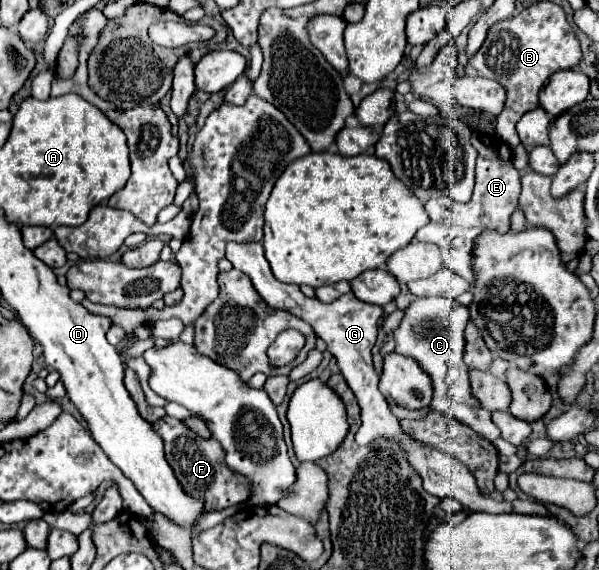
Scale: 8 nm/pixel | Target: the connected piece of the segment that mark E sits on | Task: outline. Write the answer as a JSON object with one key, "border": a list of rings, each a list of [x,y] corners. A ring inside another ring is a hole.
{"border":[[[477,132],[471,136],[471,142],[479,154],[477,168],[475,168],[475,188],[473,188],[471,200],[465,204],[459,204],[447,196],[427,200],[425,210],[427,210],[431,222],[427,226],[423,226],[409,244],[413,244],[413,242],[437,244],[437,248],[441,250],[441,268],[455,270],[467,284],[473,286],[475,284],[473,256],[475,256],[477,238],[485,230],[495,230],[499,234],[509,232],[509,218],[517,208],[517,198],[519,198],[519,190],[521,190],[521,174],[513,166],[511,148],[507,144],[503,144],[501,138],[497,138],[495,134]],[[493,144],[501,144],[501,150]]]}

